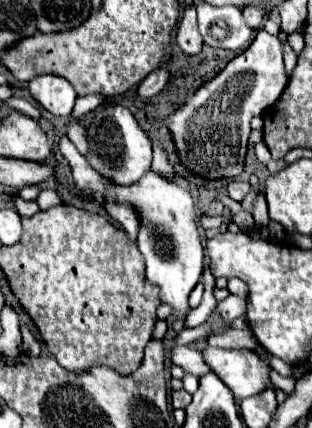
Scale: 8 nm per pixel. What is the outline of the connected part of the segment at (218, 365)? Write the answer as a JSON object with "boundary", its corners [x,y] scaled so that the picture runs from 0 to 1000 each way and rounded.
{"boundary":[[[651,815],[657,848],[708,881],[740,909],[760,937],[811,928],[869,904],[862,853],[811,820],[721,820],[721,815]]]}

